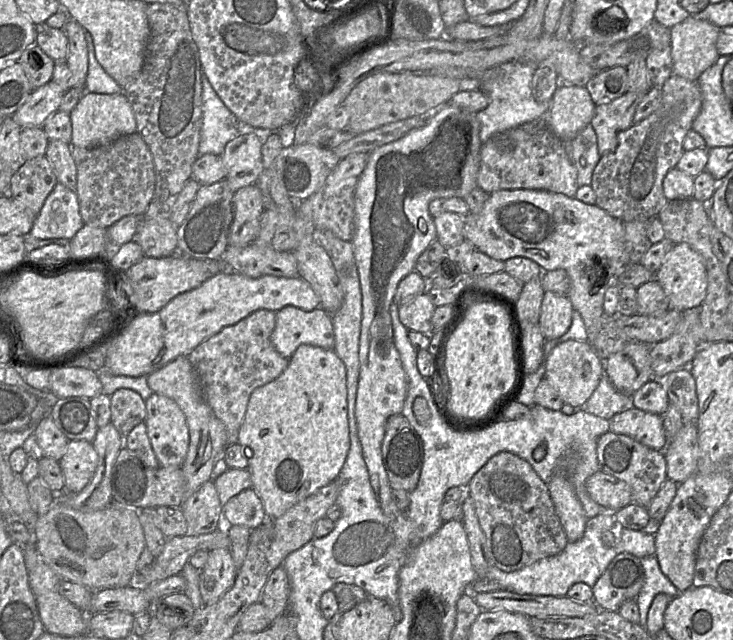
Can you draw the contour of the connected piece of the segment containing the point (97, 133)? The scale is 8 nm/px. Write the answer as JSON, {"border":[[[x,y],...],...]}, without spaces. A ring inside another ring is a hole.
{"border":[[[85,91],[78,104],[71,111],[70,118],[72,123],[71,146],[93,147],[137,132],[135,116],[124,92],[98,94]]]}

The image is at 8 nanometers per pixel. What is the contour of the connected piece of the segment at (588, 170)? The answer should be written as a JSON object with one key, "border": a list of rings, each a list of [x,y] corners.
{"border":[[[592,125],[586,126],[573,140],[564,142],[567,155],[577,169],[578,186],[591,186],[593,171],[601,158]]]}

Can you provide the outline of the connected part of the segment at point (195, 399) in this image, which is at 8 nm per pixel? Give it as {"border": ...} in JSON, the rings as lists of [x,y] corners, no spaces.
{"border":[[[179,356],[161,369],[148,375],[148,386],[153,393],[174,400],[183,411],[189,429],[189,448],[181,465],[185,478],[184,501],[188,499],[206,481],[211,479],[217,461],[224,458],[227,447],[224,424],[215,416],[205,401],[199,378],[187,356]]]}

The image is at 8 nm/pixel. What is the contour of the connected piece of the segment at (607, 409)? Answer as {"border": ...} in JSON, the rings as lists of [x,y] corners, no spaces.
{"border":[[[604,364],[604,374],[600,380],[598,387],[592,393],[590,398],[580,407],[580,409],[590,414],[594,414],[595,416],[609,420],[614,415],[626,411],[628,409],[631,409],[632,407],[634,407],[632,396],[619,392],[614,387],[608,376],[605,374],[605,364]]]}

